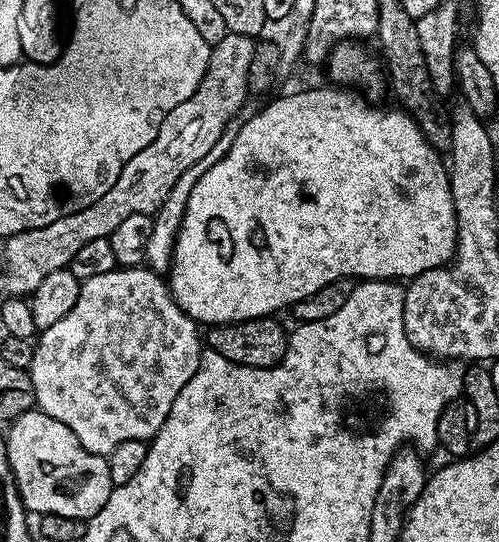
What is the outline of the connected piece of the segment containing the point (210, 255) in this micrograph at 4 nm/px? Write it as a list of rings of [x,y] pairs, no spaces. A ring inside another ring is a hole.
[[[343,85],[326,86],[315,87],[312,91],[295,91],[284,99],[275,99],[264,111],[257,112],[252,119],[241,123],[229,153],[225,153],[225,157],[221,157],[221,161],[217,161],[217,165],[213,165],[201,177],[189,195],[188,207],[176,233],[169,286],[175,304],[196,324],[243,323],[247,319],[271,317],[279,313],[275,311],[282,307],[294,308],[305,297],[313,297],[317,289],[338,279],[354,277],[359,281],[410,281],[421,273],[447,266],[455,258],[457,217],[449,167],[444,156],[433,145],[429,145],[419,126],[406,111],[386,111],[383,107],[374,107],[362,99],[364,96],[358,90]]]

